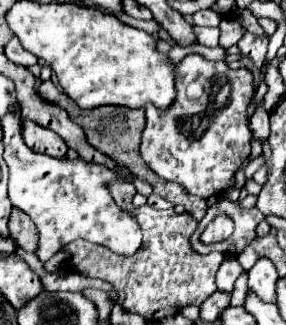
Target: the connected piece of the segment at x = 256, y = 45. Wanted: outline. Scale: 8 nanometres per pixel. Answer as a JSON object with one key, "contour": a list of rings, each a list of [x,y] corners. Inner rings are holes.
{"contour":[[[245,31],[243,37],[241,37],[239,43],[237,43],[237,47],[241,49],[241,53],[245,53],[258,68],[260,68],[265,61],[267,45],[269,45],[269,37],[257,37],[257,35],[249,33],[249,31]]]}

